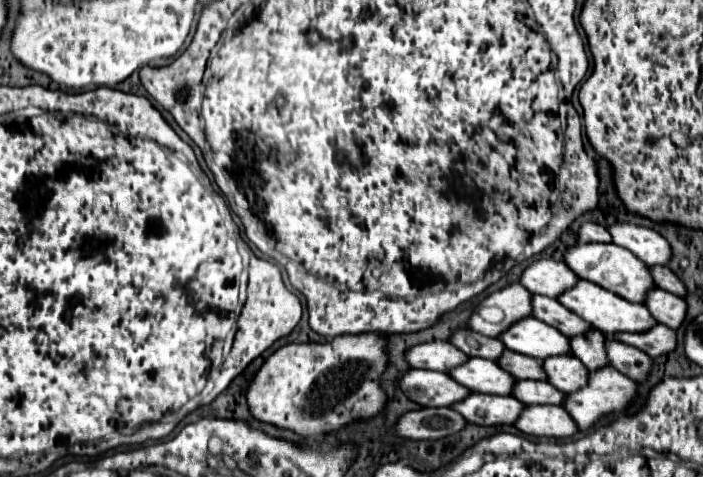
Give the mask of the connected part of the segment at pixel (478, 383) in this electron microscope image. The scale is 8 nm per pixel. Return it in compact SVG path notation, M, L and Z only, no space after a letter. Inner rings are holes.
M470 357L466 363L450 369L448 375L470 391L492 395L510 395L510 385L516 381L504 369L498 369L494 361L478 357Z

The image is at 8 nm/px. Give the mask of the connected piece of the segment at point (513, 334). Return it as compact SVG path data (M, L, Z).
M524 317L516 321L498 339L504 343L506 349L530 355L534 359L570 353L570 345L566 345L568 337L562 335L558 329L538 321L536 317Z

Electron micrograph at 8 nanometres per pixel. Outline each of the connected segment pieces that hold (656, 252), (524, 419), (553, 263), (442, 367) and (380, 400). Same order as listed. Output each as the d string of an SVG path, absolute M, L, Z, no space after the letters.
M614 223L608 227L612 243L632 251L640 261L650 265L666 265L670 259L668 241L650 227L636 223Z
M524 405L514 425L534 437L570 437L576 431L572 417L560 405Z
M538 259L524 269L520 277L520 285L524 285L532 295L558 297L558 293L574 285L576 279L578 277L574 277L574 273L566 269L564 261Z
M436 339L408 347L404 359L414 369L434 369L446 373L450 365L458 365L458 361L466 361L466 355L460 349L454 349L454 345L450 345L448 341Z
M382 333L340 335L330 343L292 343L274 351L256 373L246 393L250 413L266 423L274 423L286 429L294 429L304 435L322 435L350 423L352 419L364 419L376 415L384 407L384 391L380 389L380 375L388 365L386 341Z

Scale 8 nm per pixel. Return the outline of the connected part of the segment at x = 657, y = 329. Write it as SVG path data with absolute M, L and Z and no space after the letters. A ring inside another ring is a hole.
M654 325L650 331L644 333L614 333L616 341L638 347L640 351L648 353L650 357L658 357L670 353L676 347L676 333L666 325Z

